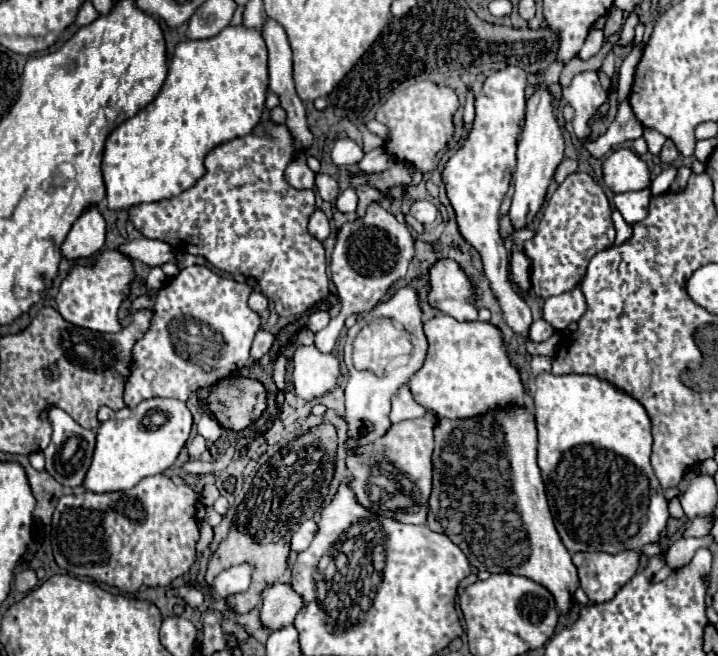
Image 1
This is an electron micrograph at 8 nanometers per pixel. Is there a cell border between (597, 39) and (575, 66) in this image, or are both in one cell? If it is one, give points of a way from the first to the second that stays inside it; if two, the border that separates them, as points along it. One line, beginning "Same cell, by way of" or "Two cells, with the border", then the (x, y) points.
Two cells, with the border (578, 56), (580, 59), (584, 61), (590, 60), (592, 57), (595, 57), (601, 51), (604, 41), (607, 40)

